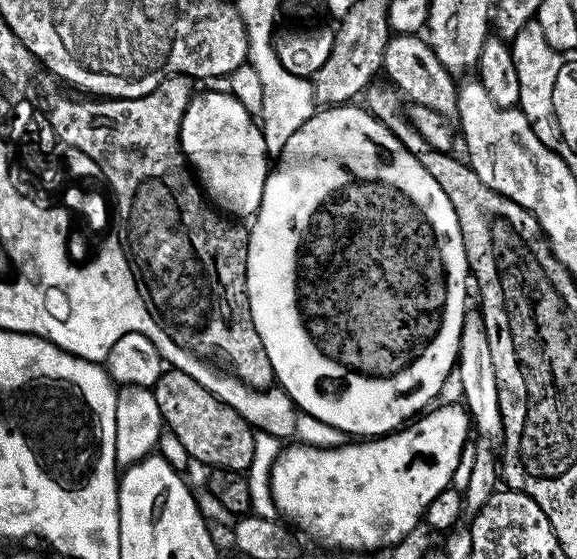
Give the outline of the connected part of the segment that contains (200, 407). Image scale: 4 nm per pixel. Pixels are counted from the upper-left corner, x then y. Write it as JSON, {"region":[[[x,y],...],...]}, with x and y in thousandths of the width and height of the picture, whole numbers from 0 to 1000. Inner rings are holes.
{"region":[[[291,658],[272,678],[272,685],[265,691],[269,698],[269,712],[272,714],[272,728],[279,728],[279,742],[282,744],[284,762],[291,769],[303,773],[307,787],[317,794],[317,803],[331,818],[340,818],[355,830],[371,834],[374,830],[373,818],[366,809],[374,803],[380,810],[393,810],[392,830],[400,835],[414,835],[414,832],[430,823],[432,803],[418,803],[414,796],[414,780],[425,773],[419,758],[407,760],[400,769],[373,767],[367,775],[359,775],[359,753],[366,753],[380,737],[390,732],[388,723],[376,710],[357,698],[355,692],[341,685],[340,678],[328,678],[324,692],[314,692],[314,662]]]}

